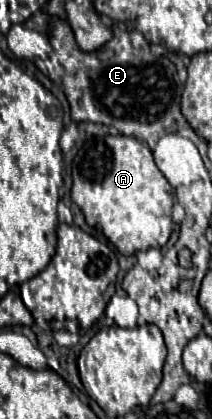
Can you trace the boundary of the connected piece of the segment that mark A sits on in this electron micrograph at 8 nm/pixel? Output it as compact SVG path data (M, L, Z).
M129 136L89 138L73 160L71 198L83 212L89 226L99 228L105 238L115 244L121 254L135 254L147 248L161 248L167 244L173 230L173 190L167 178L153 162L147 144Z

